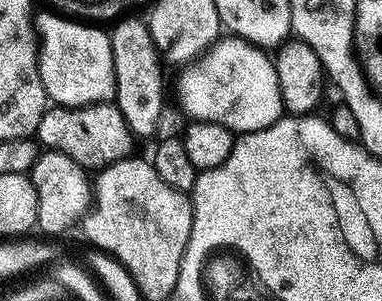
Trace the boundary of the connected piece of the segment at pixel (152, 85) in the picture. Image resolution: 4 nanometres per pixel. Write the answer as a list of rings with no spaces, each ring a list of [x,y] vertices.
[[[128,17],[118,20],[109,33],[117,88],[115,104],[134,136],[141,139],[151,136],[161,121],[161,108],[165,105],[165,81],[161,78],[163,61],[151,39],[148,24],[142,18],[140,21],[137,17]]]

